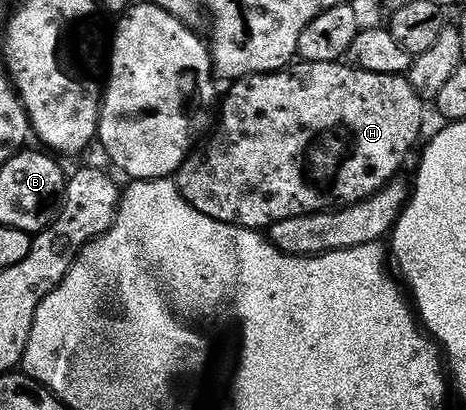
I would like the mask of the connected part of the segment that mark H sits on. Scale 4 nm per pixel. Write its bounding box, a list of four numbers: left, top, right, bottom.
[174,61,425,229]

